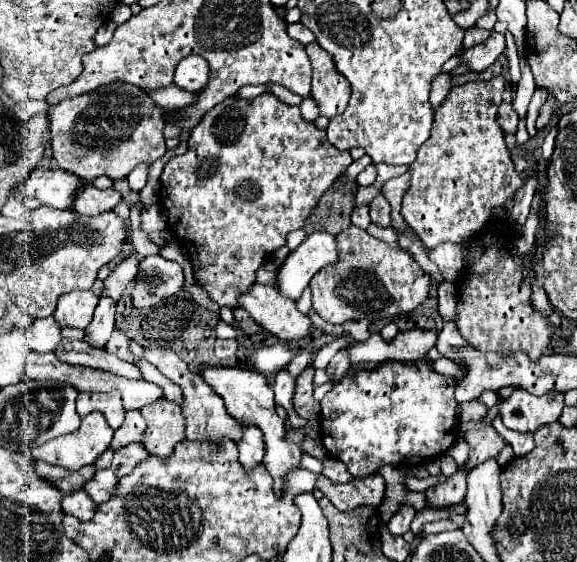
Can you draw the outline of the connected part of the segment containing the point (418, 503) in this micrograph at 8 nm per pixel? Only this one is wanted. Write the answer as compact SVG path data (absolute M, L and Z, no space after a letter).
M384 466L384 468L378 470L378 474L382 474L386 481L385 499L378 508L378 514L380 510L380 526L386 526L388 520L404 504L412 506L414 510L426 508L424 492L412 492L412 490L408 490L400 466Z

